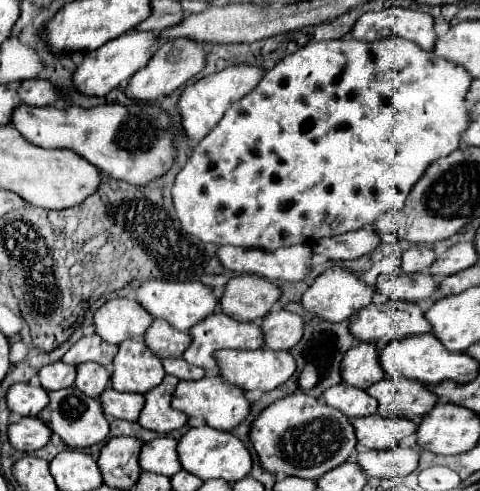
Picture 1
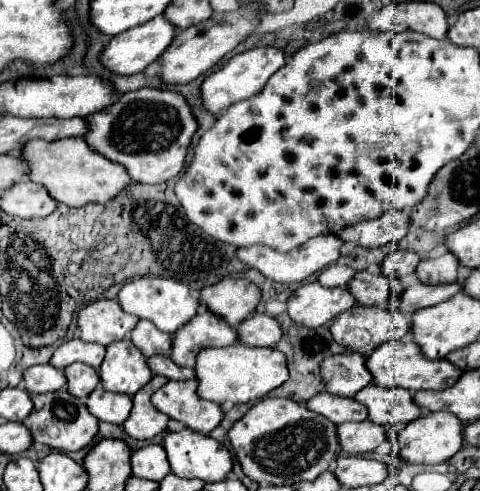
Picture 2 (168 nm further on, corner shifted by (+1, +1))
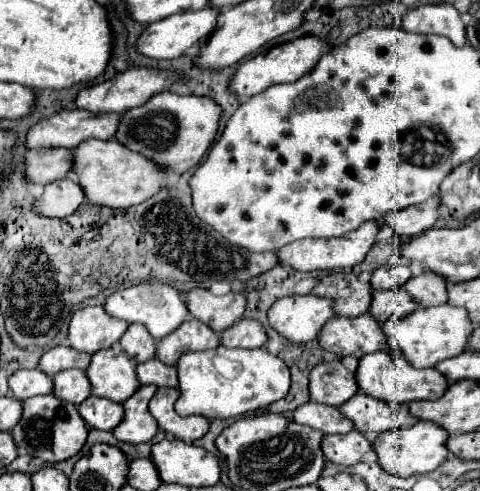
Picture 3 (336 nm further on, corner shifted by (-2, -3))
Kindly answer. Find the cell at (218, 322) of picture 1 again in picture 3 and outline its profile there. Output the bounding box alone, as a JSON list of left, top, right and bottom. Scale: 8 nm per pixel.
[155,320,219,366]

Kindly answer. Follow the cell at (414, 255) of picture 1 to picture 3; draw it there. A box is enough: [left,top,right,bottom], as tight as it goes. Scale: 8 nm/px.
[369,266,411,290]

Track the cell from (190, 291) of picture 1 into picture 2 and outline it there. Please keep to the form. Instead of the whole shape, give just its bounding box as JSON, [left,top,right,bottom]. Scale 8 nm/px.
[118,278,200,332]

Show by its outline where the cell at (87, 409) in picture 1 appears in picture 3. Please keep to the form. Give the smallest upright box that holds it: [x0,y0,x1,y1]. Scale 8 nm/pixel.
[11,394,87,464]

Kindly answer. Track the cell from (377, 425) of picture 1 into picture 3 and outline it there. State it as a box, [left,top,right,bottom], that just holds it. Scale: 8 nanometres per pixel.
[321,430,371,466]

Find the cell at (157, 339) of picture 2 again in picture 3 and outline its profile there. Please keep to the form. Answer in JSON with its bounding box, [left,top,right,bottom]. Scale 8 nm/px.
[119,324,157,364]

